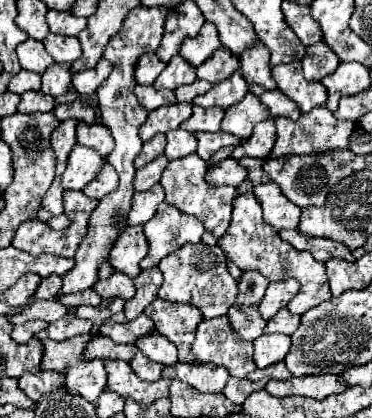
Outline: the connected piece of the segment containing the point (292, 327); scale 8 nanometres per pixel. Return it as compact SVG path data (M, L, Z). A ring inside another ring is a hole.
M282 308L282 310L266 324L266 334L276 334L276 332L280 332L280 334L292 336L292 334L296 332L298 324L300 324L300 316L290 314L286 308Z

